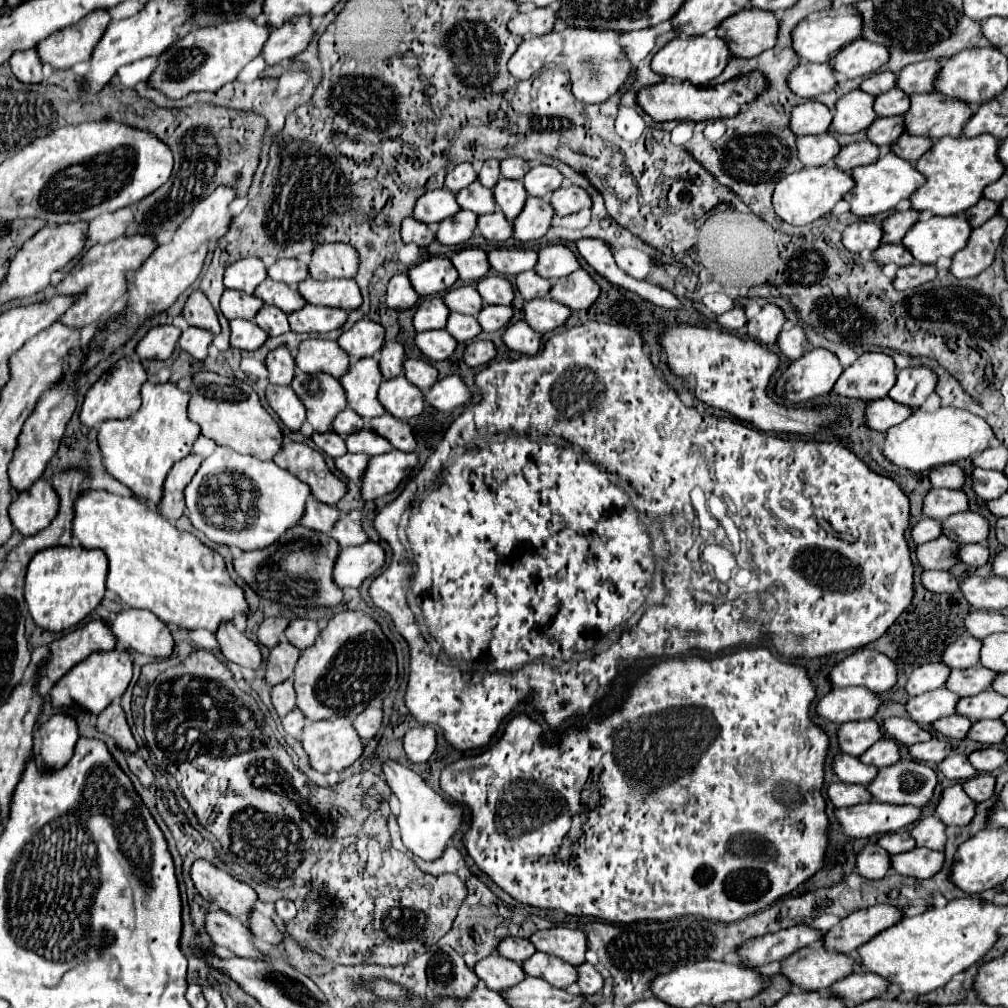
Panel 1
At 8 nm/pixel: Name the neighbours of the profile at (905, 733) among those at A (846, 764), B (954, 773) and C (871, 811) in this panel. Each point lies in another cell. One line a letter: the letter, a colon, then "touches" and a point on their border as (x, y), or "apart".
A: apart
B: apart
C: apart

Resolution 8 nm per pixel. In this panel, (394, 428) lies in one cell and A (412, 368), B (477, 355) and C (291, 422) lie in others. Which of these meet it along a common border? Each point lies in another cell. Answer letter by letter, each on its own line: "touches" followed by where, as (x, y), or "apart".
A: apart
B: apart
C: apart

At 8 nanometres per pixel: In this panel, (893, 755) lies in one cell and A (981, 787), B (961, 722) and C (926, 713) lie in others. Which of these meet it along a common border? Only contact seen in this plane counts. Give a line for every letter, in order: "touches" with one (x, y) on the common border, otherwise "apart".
A: apart
B: apart
C: apart

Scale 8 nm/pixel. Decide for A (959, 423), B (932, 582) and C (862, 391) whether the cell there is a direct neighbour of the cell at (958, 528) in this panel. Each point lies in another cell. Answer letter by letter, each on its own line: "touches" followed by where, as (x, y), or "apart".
A: apart
B: apart
C: apart

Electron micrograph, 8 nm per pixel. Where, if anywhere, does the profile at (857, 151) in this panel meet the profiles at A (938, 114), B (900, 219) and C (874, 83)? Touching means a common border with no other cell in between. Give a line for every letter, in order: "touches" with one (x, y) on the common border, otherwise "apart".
A: apart
B: apart
C: apart

